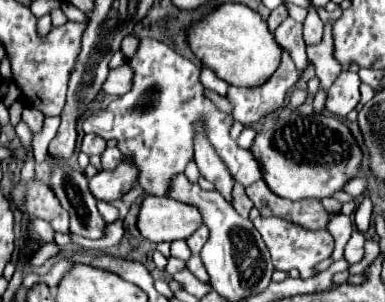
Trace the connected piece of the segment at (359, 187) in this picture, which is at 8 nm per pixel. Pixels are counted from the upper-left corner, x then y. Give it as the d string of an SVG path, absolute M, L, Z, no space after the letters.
M360 177L360 178L353 178L347 185L344 187L344 191L350 195L352 195L354 198L364 195L365 188L367 186L367 177Z

